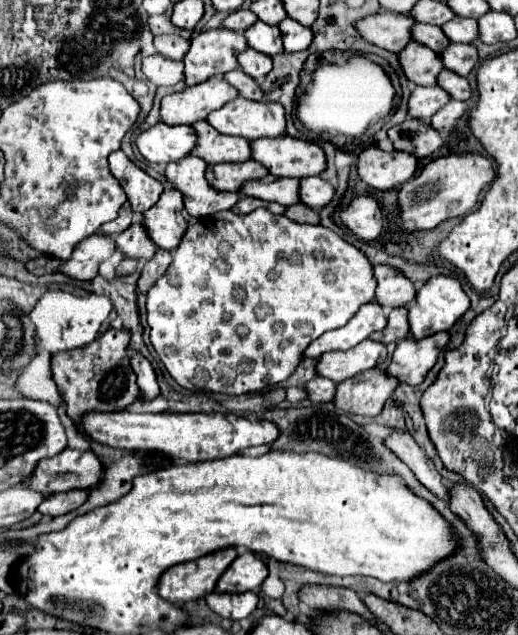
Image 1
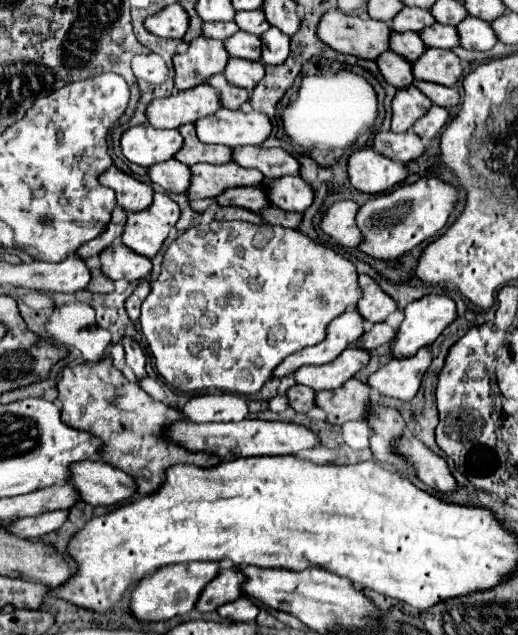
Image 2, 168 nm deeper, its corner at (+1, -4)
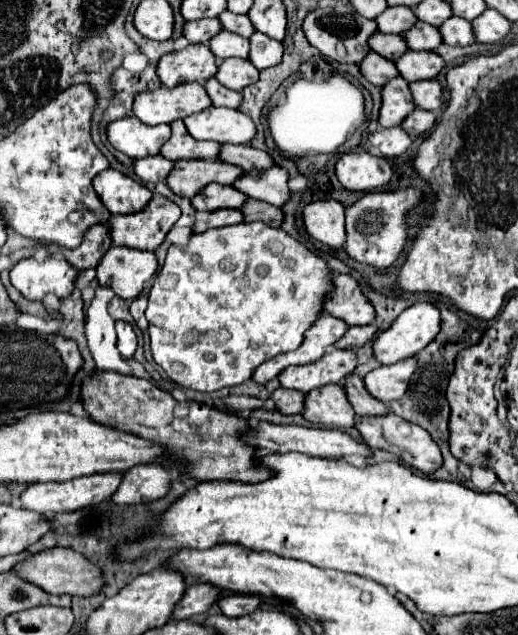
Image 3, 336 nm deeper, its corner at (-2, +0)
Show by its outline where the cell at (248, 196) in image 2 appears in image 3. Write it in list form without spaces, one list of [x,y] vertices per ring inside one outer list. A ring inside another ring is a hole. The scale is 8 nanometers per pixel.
[[[209,184],[197,196],[191,198],[191,204],[195,210],[213,212],[219,208],[241,208],[241,204],[245,204],[245,200],[247,200],[247,196],[243,192],[237,192],[237,188],[233,188],[233,186]]]

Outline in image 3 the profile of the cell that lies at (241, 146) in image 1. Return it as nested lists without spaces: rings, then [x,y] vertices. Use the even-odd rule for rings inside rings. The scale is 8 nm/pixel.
[[[183,120],[171,122],[171,130],[173,130],[173,136],[169,138],[169,142],[163,144],[161,156],[169,158],[173,162],[189,160],[189,158],[203,158],[203,160],[217,160],[219,158],[221,144],[193,140],[193,136],[189,136]]]

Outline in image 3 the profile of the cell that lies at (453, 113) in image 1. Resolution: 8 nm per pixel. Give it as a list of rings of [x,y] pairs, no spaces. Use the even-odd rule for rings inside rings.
[[[417,110],[417,112],[411,112],[411,114],[403,120],[401,126],[403,126],[413,138],[419,138],[419,136],[427,134],[429,130],[433,130],[433,128],[435,128],[435,122],[437,122],[435,112]]]

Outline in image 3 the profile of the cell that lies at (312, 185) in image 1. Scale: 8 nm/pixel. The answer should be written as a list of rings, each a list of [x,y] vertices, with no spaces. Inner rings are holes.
[[[275,166],[269,170],[245,172],[233,186],[249,198],[263,200],[275,206],[285,206],[291,200],[291,190],[287,182],[289,172],[285,168]]]

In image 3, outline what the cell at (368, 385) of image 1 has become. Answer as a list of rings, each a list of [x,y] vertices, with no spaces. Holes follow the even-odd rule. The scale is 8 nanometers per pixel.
[[[327,384],[311,390],[305,396],[303,416],[313,424],[333,426],[347,430],[355,422],[355,412],[349,400],[345,400],[345,388],[341,384]]]

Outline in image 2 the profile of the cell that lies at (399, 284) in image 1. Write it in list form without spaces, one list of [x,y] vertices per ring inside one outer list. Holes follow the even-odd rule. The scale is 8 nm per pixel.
[[[358,274],[358,284],[362,288],[362,298],[356,304],[358,314],[370,324],[384,322],[386,316],[396,310],[396,302],[388,294],[384,294],[378,284],[366,274]]]

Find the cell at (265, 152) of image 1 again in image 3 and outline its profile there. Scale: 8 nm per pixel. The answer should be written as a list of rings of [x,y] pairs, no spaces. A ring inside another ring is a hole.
[[[223,144],[219,158],[223,162],[229,162],[229,164],[235,164],[235,166],[243,168],[245,172],[265,170],[265,168],[275,166],[275,160],[265,150],[257,150],[257,148],[249,146],[249,144],[241,144],[241,146]]]

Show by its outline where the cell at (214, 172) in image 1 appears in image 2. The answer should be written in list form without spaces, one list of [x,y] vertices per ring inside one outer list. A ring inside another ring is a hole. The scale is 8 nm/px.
[[[234,162],[214,166],[214,164],[194,164],[190,166],[192,178],[188,186],[188,198],[214,198],[230,186],[258,186],[264,176],[258,170],[242,168]]]

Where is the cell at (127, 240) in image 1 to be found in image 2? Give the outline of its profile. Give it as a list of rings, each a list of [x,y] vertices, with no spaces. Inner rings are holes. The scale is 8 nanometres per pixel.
[[[116,240],[100,254],[100,268],[102,268],[102,274],[112,282],[116,280],[138,282],[150,274],[152,262],[150,258],[132,252],[120,240]]]

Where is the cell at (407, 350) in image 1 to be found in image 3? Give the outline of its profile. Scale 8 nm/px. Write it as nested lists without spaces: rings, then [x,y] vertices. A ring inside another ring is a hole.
[[[415,356],[395,362],[391,366],[379,366],[365,376],[365,388],[377,400],[383,402],[397,400],[405,394],[405,388],[409,388],[409,380],[415,370],[417,370]]]

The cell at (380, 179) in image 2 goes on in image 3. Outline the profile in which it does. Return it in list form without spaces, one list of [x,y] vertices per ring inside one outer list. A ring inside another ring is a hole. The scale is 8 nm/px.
[[[361,150],[343,154],[335,164],[335,172],[339,182],[347,190],[355,192],[369,192],[381,188],[393,176],[393,168],[387,158]]]

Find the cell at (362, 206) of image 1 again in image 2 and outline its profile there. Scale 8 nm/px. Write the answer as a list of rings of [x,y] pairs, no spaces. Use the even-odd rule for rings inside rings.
[[[342,200],[334,202],[322,216],[320,228],[324,234],[334,238],[342,248],[356,248],[358,242],[362,242],[362,232],[358,232],[356,226],[356,216],[358,204],[352,200]]]

